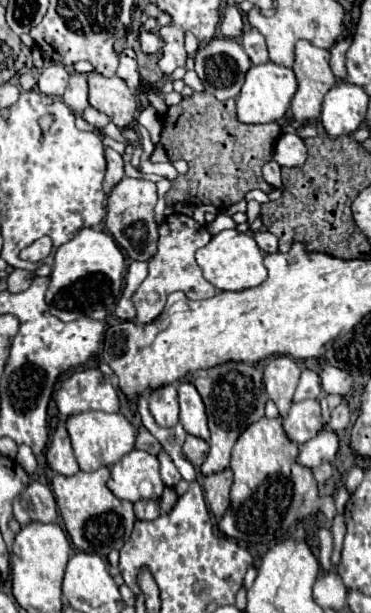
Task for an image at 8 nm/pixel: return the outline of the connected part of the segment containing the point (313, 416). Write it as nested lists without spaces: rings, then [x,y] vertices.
[[[316,399],[294,403],[284,417],[284,435],[294,443],[310,441],[318,435],[320,429],[320,403]]]

